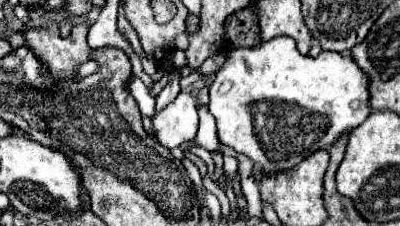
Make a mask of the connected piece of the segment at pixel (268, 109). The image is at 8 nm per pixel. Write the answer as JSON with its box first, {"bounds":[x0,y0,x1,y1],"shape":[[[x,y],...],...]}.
{"bounds":[209,37,369,173],"shape":[[[275,37],[271,41],[265,41],[257,47],[239,47],[239,49],[233,49],[227,57],[227,61],[221,65],[221,69],[217,71],[215,75],[215,81],[211,83],[209,87],[209,111],[211,115],[215,117],[217,121],[217,137],[219,137],[219,143],[221,145],[227,145],[227,147],[233,147],[237,153],[243,153],[247,155],[249,159],[253,159],[255,165],[263,167],[265,173],[277,173],[277,171],[285,171],[289,167],[295,167],[297,163],[301,163],[301,159],[309,157],[313,151],[319,151],[319,149],[325,149],[329,145],[333,145],[343,133],[349,133],[351,129],[355,129],[357,125],[361,125],[367,115],[369,115],[369,77],[361,71],[361,67],[357,67],[357,63],[353,61],[351,55],[345,55],[343,53],[335,53],[335,51],[321,51],[317,57],[309,57],[309,55],[301,55],[293,43],[293,39],[289,37]]]}

